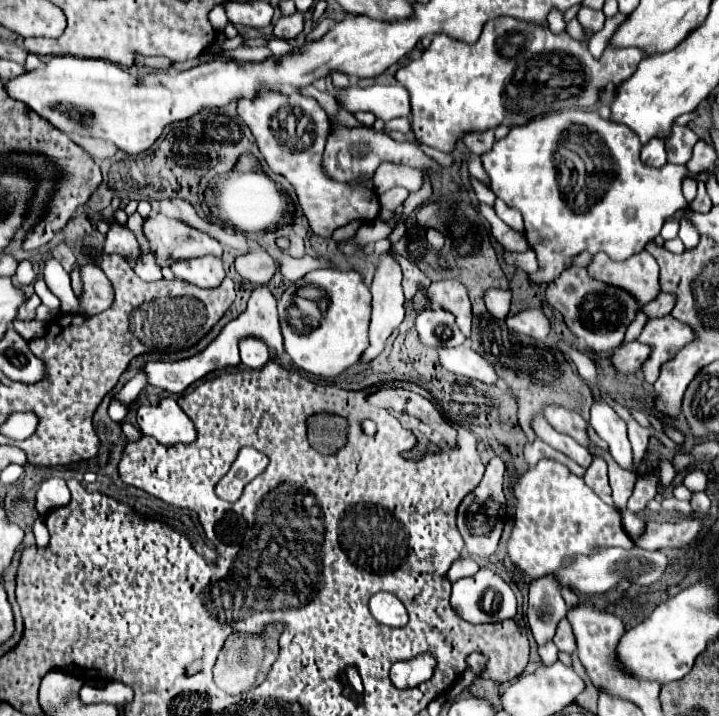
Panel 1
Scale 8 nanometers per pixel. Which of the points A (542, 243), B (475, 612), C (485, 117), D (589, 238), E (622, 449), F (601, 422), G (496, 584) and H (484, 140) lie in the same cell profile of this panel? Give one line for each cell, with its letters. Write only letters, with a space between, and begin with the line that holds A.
A D
B G
C
E F
H

